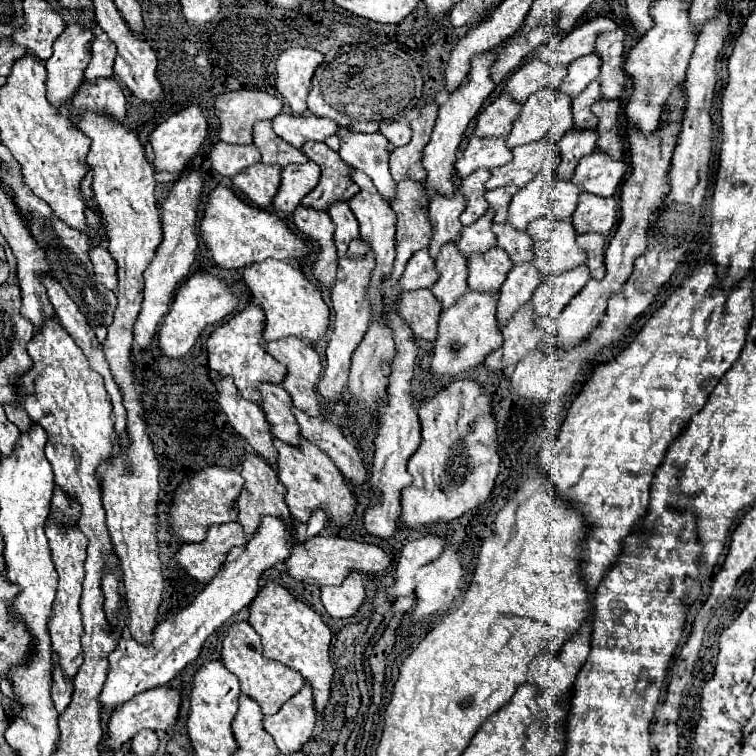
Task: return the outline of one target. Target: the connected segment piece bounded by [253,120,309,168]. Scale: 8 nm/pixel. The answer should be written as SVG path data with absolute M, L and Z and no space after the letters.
M269 120L257 122L253 126L253 144L261 150L265 164L277 164L283 168L285 164L305 164L309 160L301 150L277 138Z

